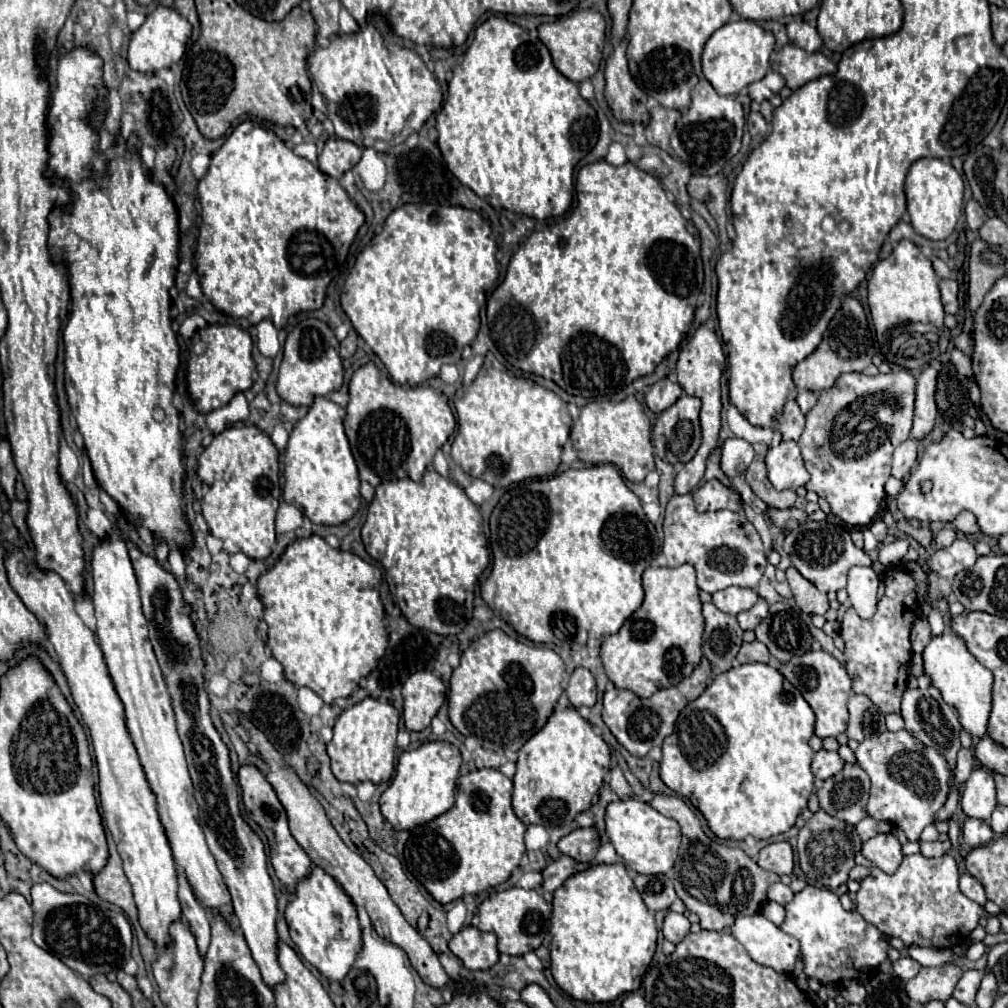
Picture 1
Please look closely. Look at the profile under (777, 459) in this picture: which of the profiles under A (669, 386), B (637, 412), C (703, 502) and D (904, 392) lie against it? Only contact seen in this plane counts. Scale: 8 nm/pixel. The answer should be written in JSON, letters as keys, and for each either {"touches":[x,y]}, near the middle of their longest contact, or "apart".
{"A":"apart","B":"apart","C":"apart","D":{"touches":[803,462]}}

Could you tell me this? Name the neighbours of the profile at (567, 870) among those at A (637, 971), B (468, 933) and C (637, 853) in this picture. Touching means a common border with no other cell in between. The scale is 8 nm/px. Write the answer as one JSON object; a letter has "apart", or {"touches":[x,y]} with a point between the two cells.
{"A":{"touches":[571,876]},"B":"apart","C":"apart"}

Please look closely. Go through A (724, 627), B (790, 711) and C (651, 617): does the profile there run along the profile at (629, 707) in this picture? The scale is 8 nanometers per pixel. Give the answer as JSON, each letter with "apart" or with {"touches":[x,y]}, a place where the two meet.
{"A":{"touches":[709,664]},"B":{"touches":[683,708]},"C":{"touches":[660,688]}}

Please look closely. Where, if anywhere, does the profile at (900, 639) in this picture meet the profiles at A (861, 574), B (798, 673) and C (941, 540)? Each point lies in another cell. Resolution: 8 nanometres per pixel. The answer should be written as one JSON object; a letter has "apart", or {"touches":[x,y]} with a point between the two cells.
{"A":{"touches":[859,614]},"B":{"touches":[849,677]},"C":"apart"}

